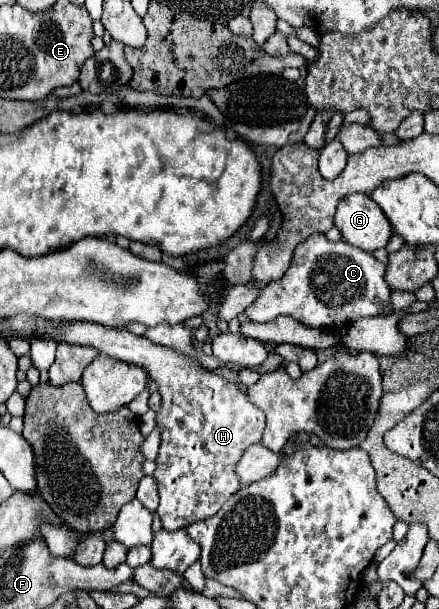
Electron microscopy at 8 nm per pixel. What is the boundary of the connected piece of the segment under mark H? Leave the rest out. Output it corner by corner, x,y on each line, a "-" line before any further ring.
93,322
61,324
57,328
49,328
45,334
29,336
29,340
31,338
95,348
105,356
145,368
149,378
159,386
163,406
157,412
157,422
163,426
163,440
157,456
155,478
161,498
157,514
163,520
163,528
179,530
205,520
239,490
239,480
235,476
237,460
245,448
261,440
265,416
233,382
203,370
199,364
189,364
189,360
185,360
185,356
177,356
177,352
165,352
165,348
149,344
143,336
135,336
119,328
105,328

